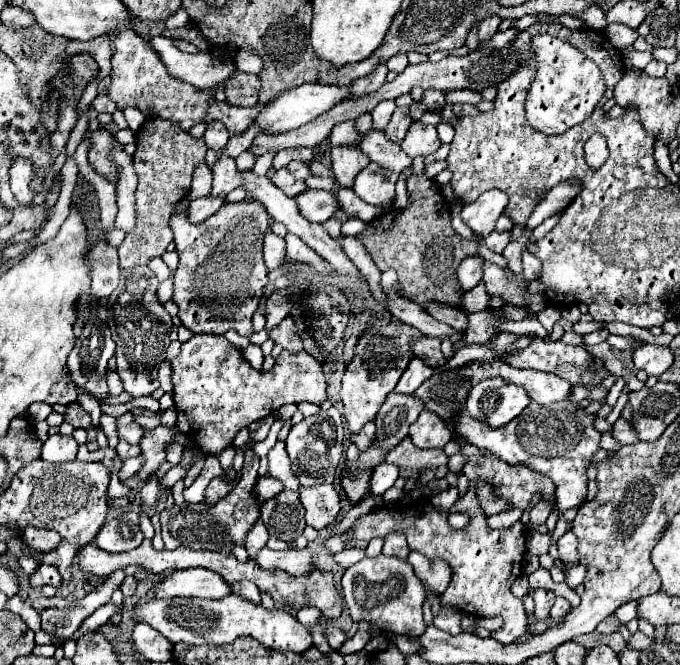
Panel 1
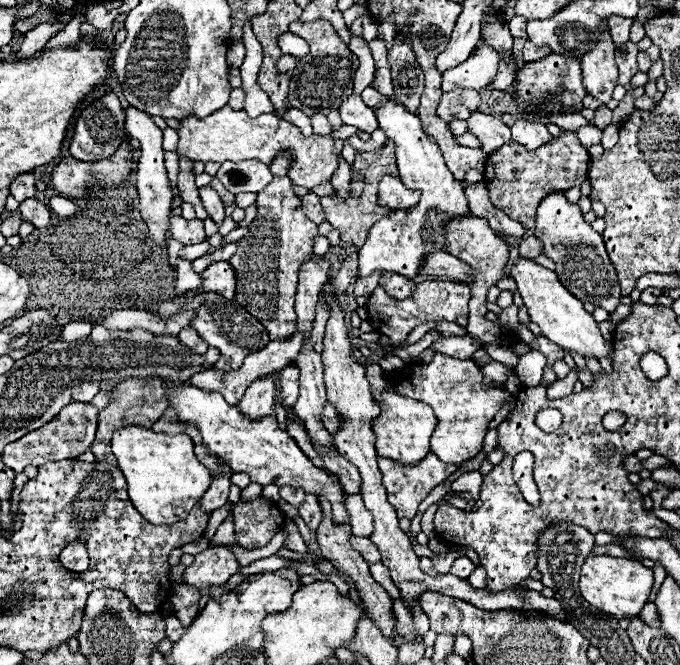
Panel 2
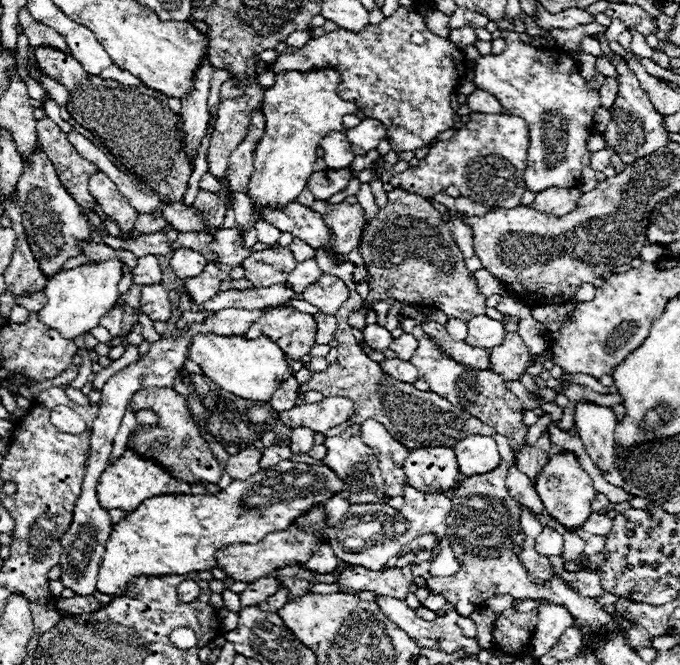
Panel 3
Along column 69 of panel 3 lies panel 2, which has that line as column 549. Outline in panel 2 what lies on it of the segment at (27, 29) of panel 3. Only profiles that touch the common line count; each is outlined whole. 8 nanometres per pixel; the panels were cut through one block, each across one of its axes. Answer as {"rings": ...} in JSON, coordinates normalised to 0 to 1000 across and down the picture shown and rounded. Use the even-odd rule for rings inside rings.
{"rings":[[[774,60],[774,66],[771,66],[771,90],[794,90],[794,87],[800,87],[806,81],[809,81],[809,72],[788,69],[785,63]]]}

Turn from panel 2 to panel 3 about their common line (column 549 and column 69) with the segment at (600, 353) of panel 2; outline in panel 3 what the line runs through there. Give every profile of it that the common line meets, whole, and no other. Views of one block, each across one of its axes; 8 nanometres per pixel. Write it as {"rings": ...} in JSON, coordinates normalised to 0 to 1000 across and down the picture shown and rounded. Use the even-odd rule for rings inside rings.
{"rings":[[[156,391],[156,394],[129,394],[115,403],[88,406],[76,418],[71,418],[65,442],[68,442],[68,460],[56,469],[59,484],[68,490],[91,499],[94,508],[109,511],[115,502],[126,502],[129,496],[141,493],[147,478],[171,460],[171,451],[176,448],[174,424],[182,415],[179,409],[179,391]]]}

